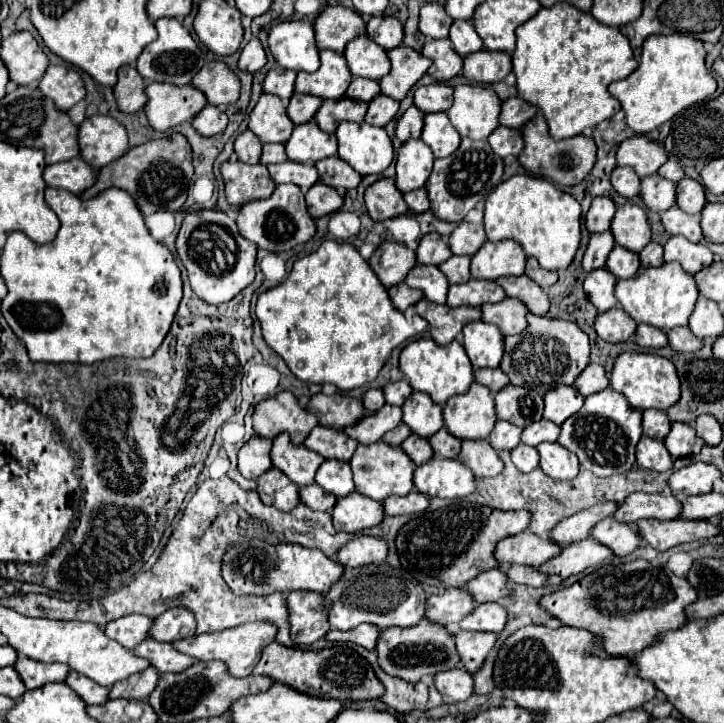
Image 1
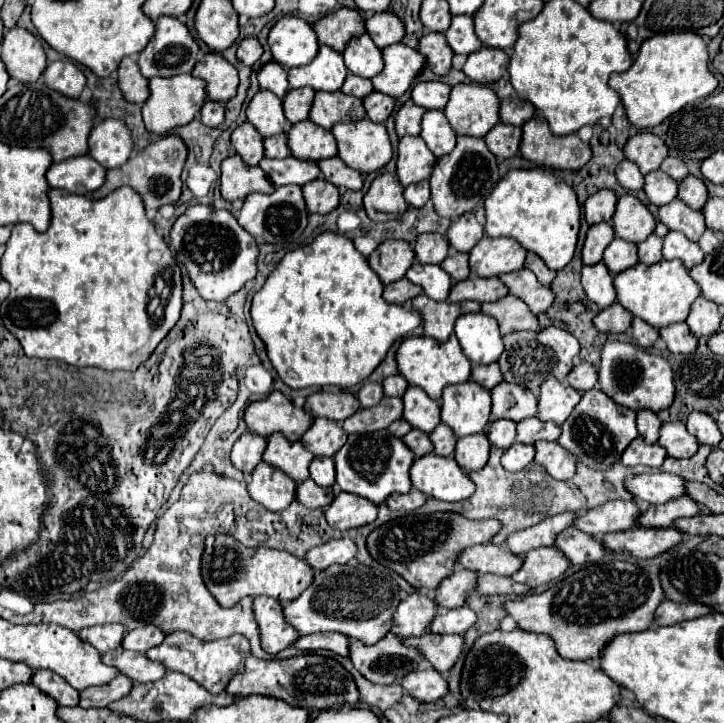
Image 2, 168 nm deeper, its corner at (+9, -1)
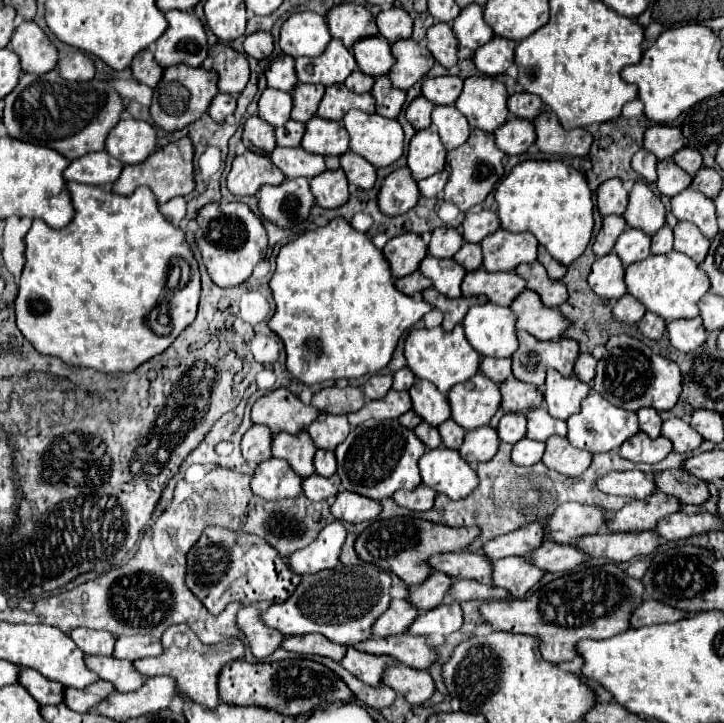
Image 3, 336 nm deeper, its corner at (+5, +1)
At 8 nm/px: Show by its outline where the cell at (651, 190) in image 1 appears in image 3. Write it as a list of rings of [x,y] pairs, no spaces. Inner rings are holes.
[[[665,159],[665,161],[659,161],[657,165],[657,189],[667,195],[667,197],[673,197],[677,193],[681,193],[683,189],[687,189],[693,181],[691,175],[687,175],[673,159]]]

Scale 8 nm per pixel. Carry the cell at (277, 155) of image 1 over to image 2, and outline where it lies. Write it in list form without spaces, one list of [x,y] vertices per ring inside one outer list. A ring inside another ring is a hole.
[[[285,133],[275,135],[275,137],[267,137],[263,145],[265,145],[265,157],[269,157],[269,159],[283,159],[289,155]]]

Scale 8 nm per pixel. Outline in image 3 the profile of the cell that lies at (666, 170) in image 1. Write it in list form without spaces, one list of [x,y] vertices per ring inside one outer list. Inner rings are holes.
[[[683,147],[679,153],[673,155],[673,161],[677,165],[681,165],[681,169],[685,169],[689,175],[695,175],[699,171],[699,167],[703,165],[701,153],[693,147]]]

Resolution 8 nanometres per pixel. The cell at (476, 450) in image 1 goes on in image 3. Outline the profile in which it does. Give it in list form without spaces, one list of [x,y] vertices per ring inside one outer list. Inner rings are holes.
[[[485,425],[475,431],[467,431],[459,453],[469,465],[477,465],[481,461],[489,461],[497,453],[497,447],[499,447],[497,431]]]

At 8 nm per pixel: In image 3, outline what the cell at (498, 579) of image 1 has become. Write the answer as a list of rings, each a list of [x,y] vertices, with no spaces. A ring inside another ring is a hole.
[[[431,573],[421,585],[409,587],[409,603],[419,611],[433,609],[443,601],[447,585],[451,585],[451,577],[443,577],[443,573]]]

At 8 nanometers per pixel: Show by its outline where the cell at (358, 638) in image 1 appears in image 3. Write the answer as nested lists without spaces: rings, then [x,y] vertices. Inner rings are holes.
[[[303,635],[303,637],[285,637],[281,643],[281,649],[291,651],[291,653],[301,653],[301,655],[321,655],[333,661],[341,661],[347,647],[339,643],[323,641],[323,637]]]

